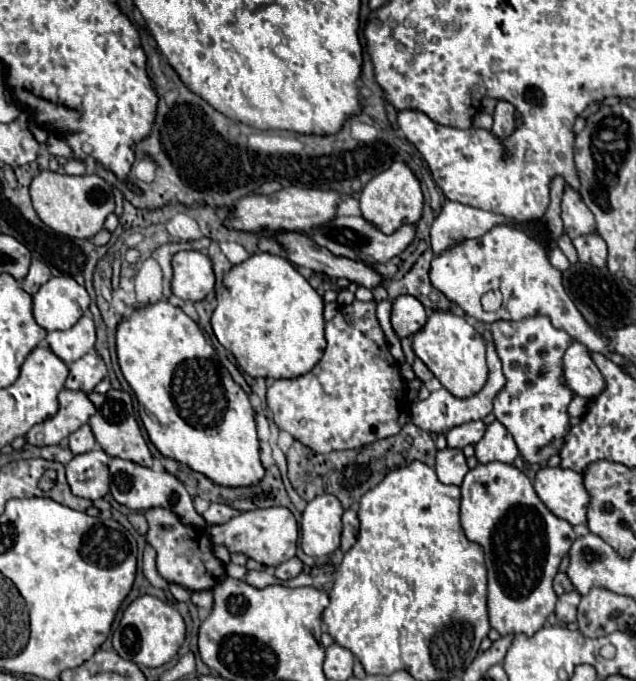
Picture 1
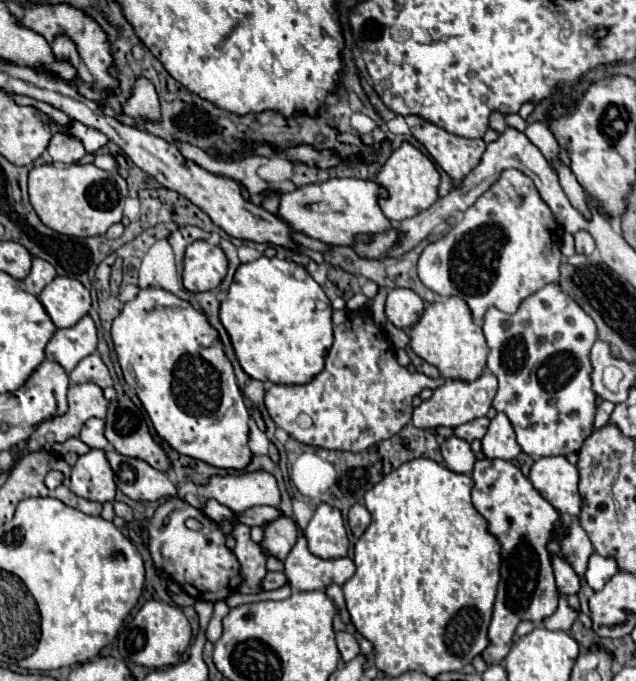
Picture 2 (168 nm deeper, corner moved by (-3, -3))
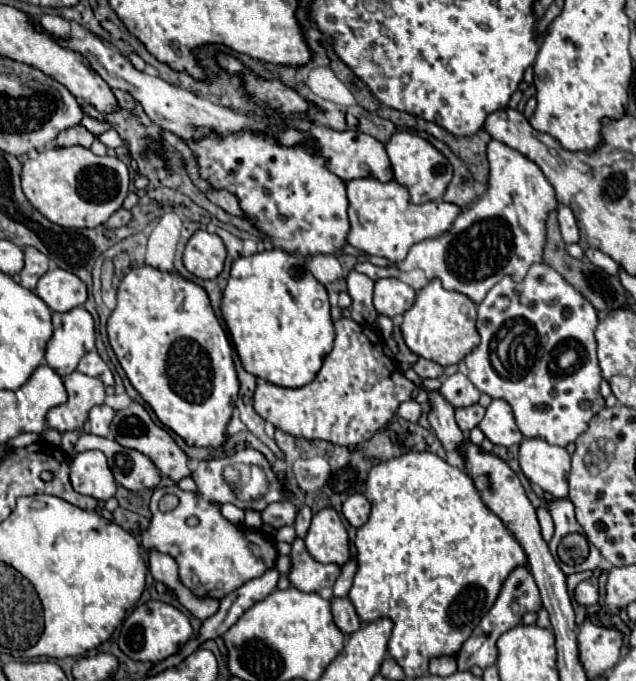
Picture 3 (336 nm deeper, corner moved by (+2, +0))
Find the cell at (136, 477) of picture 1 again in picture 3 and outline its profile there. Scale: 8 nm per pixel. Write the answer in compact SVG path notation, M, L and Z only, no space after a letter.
M82 433L78 443L74 445L74 451L88 451L98 449L106 455L108 465L112 469L112 475L116 483L124 485L130 491L140 489L154 489L160 483L160 473L156 465L140 451L122 447L118 441L108 437L96 437L90 433Z

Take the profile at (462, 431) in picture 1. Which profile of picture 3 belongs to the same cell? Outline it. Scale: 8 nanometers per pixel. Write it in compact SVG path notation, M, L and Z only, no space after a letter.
M470 405L470 407L460 407L456 409L456 423L462 429L464 435L468 435L484 417L484 407L482 405Z

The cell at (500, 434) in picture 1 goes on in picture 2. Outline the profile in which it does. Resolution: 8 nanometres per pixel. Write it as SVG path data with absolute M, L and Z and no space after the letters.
M497 414L491 424L487 434L481 440L483 444L483 452L487 458L499 458L499 460L513 460L521 448L515 440L515 432L513 426L509 422L509 418L505 414Z

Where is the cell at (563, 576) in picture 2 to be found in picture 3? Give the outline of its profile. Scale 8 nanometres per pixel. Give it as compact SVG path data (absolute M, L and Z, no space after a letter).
M542 505L542 507L538 507L538 521L540 521L540 527L542 527L542 537L546 539L546 541L550 541L552 539L552 533L554 533L554 525L552 525L552 517L550 517L550 513L548 513L548 509Z

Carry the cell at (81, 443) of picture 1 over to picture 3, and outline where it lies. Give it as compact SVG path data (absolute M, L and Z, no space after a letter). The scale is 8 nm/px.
M108 405L94 407L88 415L88 421L84 423L84 433L94 433L100 437L106 437L110 431L110 423L112 423L114 415L116 415L116 411Z

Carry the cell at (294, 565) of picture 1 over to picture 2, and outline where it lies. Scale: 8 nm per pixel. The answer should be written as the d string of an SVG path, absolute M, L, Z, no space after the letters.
M267 572L263 580L263 590L275 590L287 584L287 576L283 572Z

